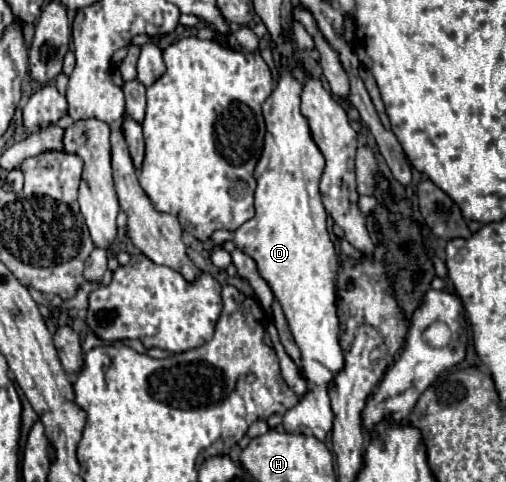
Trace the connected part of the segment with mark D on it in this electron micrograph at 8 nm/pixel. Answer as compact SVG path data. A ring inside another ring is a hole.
M285 69L279 77L279 85L263 105L267 135L265 135L265 149L261 161L257 163L255 169L255 179L257 179L255 217L245 221L233 233L233 243L239 251L249 255L257 263L259 275L267 281L275 299L279 301L287 325L291 329L291 335L295 339L295 345L299 347L301 353L301 375L307 381L307 393L301 395L297 405L293 405L283 415L283 427L287 433L307 433L317 437L319 441L325 441L333 425L333 413L329 405L329 385L345 367L343 349L339 345L341 325L337 317L337 295L335 295L339 257L327 233L327 213L319 195L319 179L325 167L325 159L315 141L311 139L307 119L299 111L299 95L301 95L301 83L291 75L289 69Z

